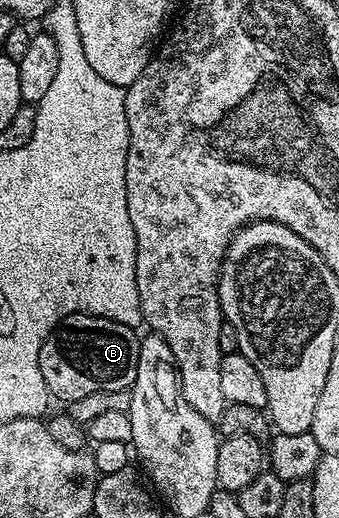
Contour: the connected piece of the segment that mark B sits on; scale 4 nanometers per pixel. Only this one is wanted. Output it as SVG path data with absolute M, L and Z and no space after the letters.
M71 314L42 344L42 380L46 380L49 395L53 399L61 398L65 404L82 400L82 396L94 392L131 390L138 376L139 351L140 338L133 327L96 314Z

